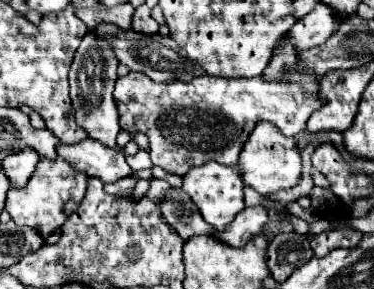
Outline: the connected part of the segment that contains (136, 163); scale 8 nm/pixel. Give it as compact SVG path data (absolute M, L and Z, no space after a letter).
M139 149L135 156L126 156L125 159L131 169L136 172L143 169L151 169L153 167L153 163L150 160L150 155L143 149Z

